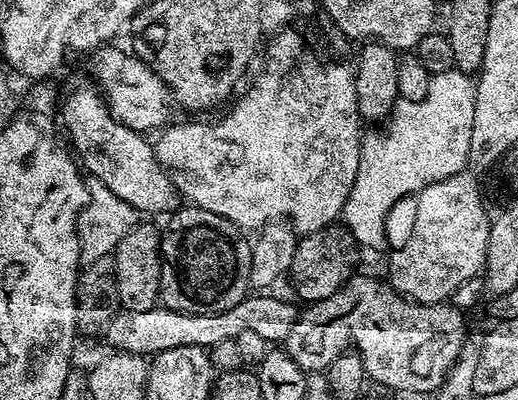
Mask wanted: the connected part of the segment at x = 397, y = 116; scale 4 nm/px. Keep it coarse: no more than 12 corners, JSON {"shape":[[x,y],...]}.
{"shape":[[432,75],[359,144],[342,220],[387,243],[403,198],[469,163],[476,84]]}

